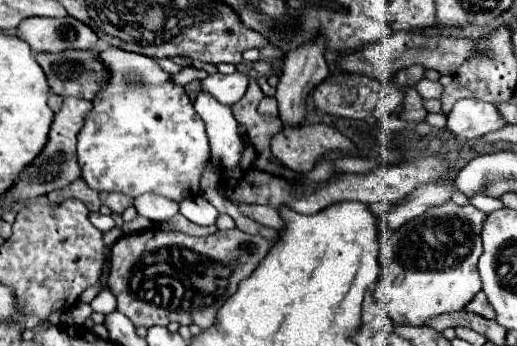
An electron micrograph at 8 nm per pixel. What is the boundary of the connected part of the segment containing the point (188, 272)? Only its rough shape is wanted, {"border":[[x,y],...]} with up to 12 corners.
{"border":[[150,228],[112,246],[134,326],[216,324],[274,242]]}

